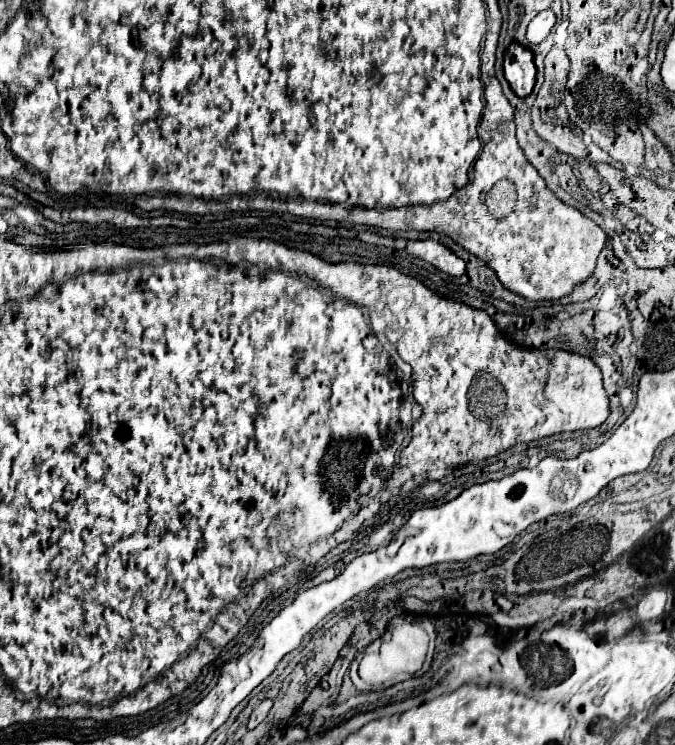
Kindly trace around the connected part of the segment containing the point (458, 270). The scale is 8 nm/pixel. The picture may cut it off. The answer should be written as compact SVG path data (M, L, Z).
M425 239L425 241L407 241L405 243L405 251L411 255L417 255L421 259L425 259L427 263L435 265L437 269L441 269L447 275L455 275L461 277L465 273L467 263L457 257L449 247L445 247L439 241L433 239Z

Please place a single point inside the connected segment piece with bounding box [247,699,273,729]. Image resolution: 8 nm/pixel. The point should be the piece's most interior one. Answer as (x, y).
(261, 711)

